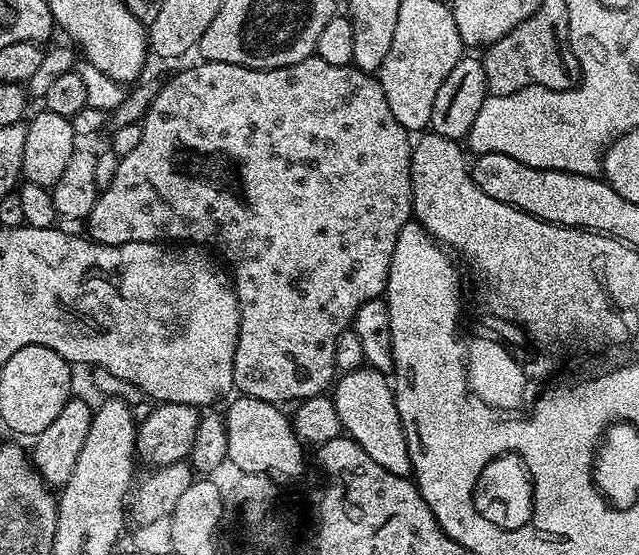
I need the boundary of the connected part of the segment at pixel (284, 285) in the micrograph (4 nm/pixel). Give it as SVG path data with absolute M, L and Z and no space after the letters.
M315 56L302 60L293 66L283 66L282 68L268 70L248 69L240 65L222 66L219 64L215 65L213 70L214 74L176 74L164 86L161 85L157 89L155 100L151 102L150 108L142 119L142 140L131 152L126 152L122 155L118 164L118 172L114 172L114 180L110 180L107 190L99 191L94 208L89 212L86 219L86 225L88 225L86 234L93 242L103 246L121 246L131 242L163 243L165 240L175 240L180 244L199 244L201 247L211 248L215 251L223 259L227 269L230 271L230 277L236 288L236 299L240 305L240 331L238 332L238 344L234 352L234 376L232 377L235 389L245 398L257 398L258 400L266 400L277 404L285 404L284 402L292 404L297 400L313 398L323 394L333 385L334 379L338 374L336 361L334 360L334 348L338 344L338 336L342 336L342 332L346 332L351 327L358 308L362 308L362 304L366 304L366 300L374 300L387 291L390 256L394 256L394 240L398 240L398 232L402 232L402 228L413 217L410 160L412 159L414 142L410 137L409 131L402 129L398 124L398 120L394 120L394 112L390 112L390 104L386 104L386 92L382 92L379 77L373 76L367 70L358 70L353 65L326 64L326 60Z

